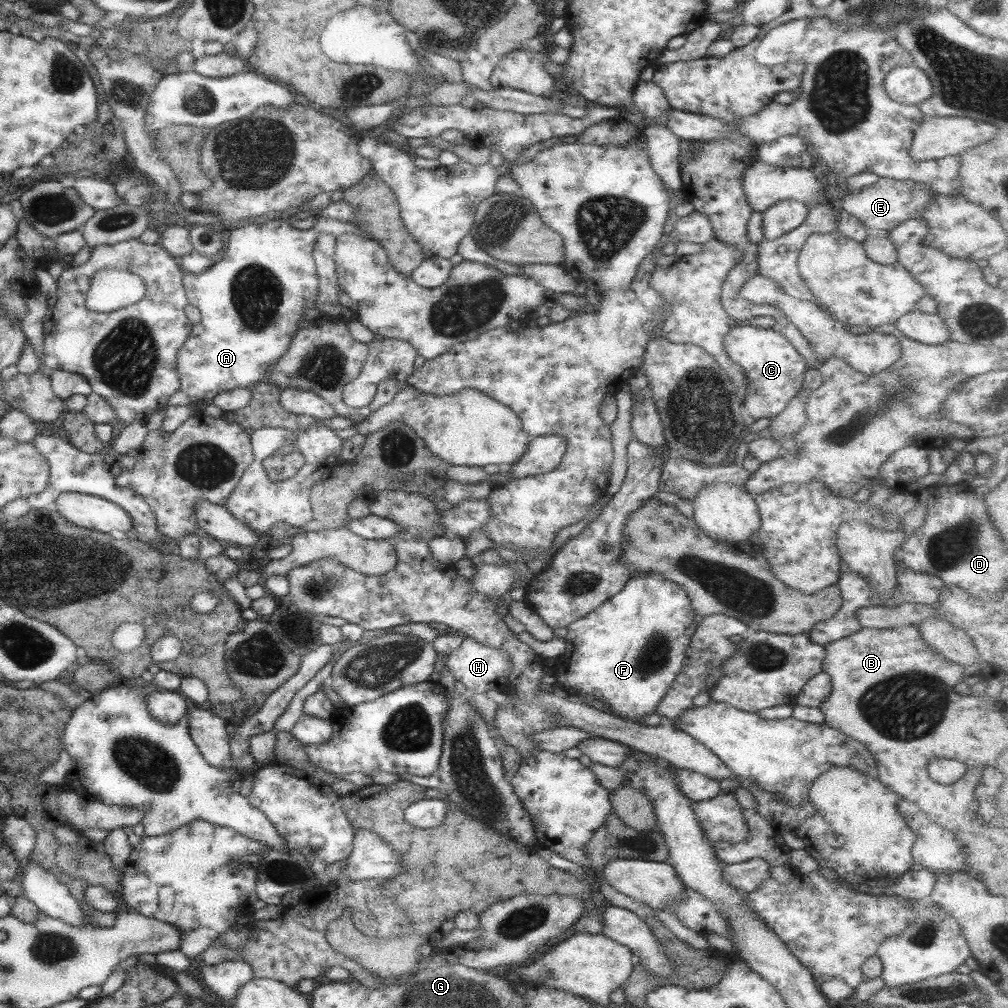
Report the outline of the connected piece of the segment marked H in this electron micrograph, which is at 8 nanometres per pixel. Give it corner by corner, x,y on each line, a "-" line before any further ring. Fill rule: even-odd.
463,638
459,647
442,662
468,694
485,693
509,676
509,663
501,649
489,648
467,638

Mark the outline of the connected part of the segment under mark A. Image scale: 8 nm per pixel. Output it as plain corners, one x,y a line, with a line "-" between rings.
323,216
316,218
314,225
309,230
297,230
293,228
285,217
280,217
277,219
269,219
264,221
262,219
256,221
244,221
243,223
238,223
233,227
230,227
229,236
227,236
227,246
221,251
223,256
218,259
214,259
213,264
208,270
201,274
182,274
182,287
184,288
185,296
187,297
188,304
195,306
199,310
200,320
191,327
191,332
189,336
185,339
185,344
179,348
176,356
176,371
179,379
178,389
168,398
166,405
171,407
183,407
195,404
195,402
209,403
212,398
223,391
233,390
235,387
249,387
251,383
257,383
264,378
264,374
268,372
270,366
274,362
284,356
287,352
288,346
291,344
293,335
298,331
297,324
303,319
303,312
307,308
312,308
314,306
314,296
318,294
318,278
315,277
315,268
312,260
312,248
315,240
315,236
319,232
326,232
332,234
334,237
339,236
341,233
353,233
359,235
360,237
365,237
366,239
371,239
366,236
365,232
362,232
359,228
355,228
350,222
343,222
340,220
325,218

